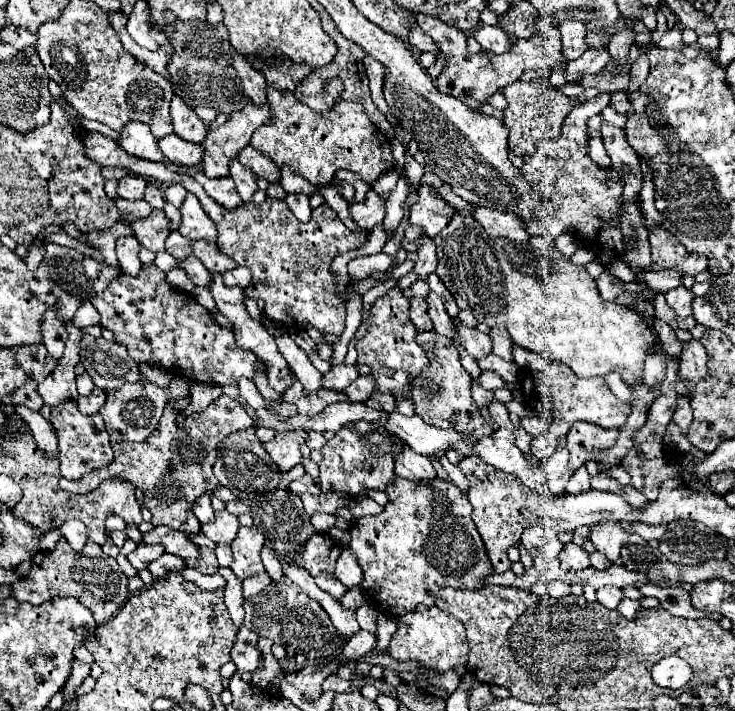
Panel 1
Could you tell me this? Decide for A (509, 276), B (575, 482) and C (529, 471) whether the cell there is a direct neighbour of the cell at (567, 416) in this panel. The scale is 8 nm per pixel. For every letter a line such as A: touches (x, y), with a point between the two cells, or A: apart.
A: touches (574, 371)
B: apart
C: apart

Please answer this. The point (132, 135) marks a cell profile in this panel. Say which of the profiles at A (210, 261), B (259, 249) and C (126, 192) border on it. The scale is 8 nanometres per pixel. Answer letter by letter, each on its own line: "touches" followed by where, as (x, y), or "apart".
A: apart
B: touches (135, 156)
C: apart

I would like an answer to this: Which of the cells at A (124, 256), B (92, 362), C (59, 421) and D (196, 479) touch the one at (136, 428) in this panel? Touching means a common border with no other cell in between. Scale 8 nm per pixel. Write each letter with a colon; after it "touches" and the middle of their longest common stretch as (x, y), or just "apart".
A: apart
B: touches (123, 384)
C: touches (108, 434)
D: touches (142, 441)

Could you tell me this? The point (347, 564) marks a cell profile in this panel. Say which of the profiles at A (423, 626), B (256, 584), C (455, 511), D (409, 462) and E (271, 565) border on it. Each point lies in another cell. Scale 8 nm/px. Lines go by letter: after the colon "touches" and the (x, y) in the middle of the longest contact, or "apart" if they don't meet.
A: apart
B: apart
C: touches (357, 563)
D: apart
E: apart

